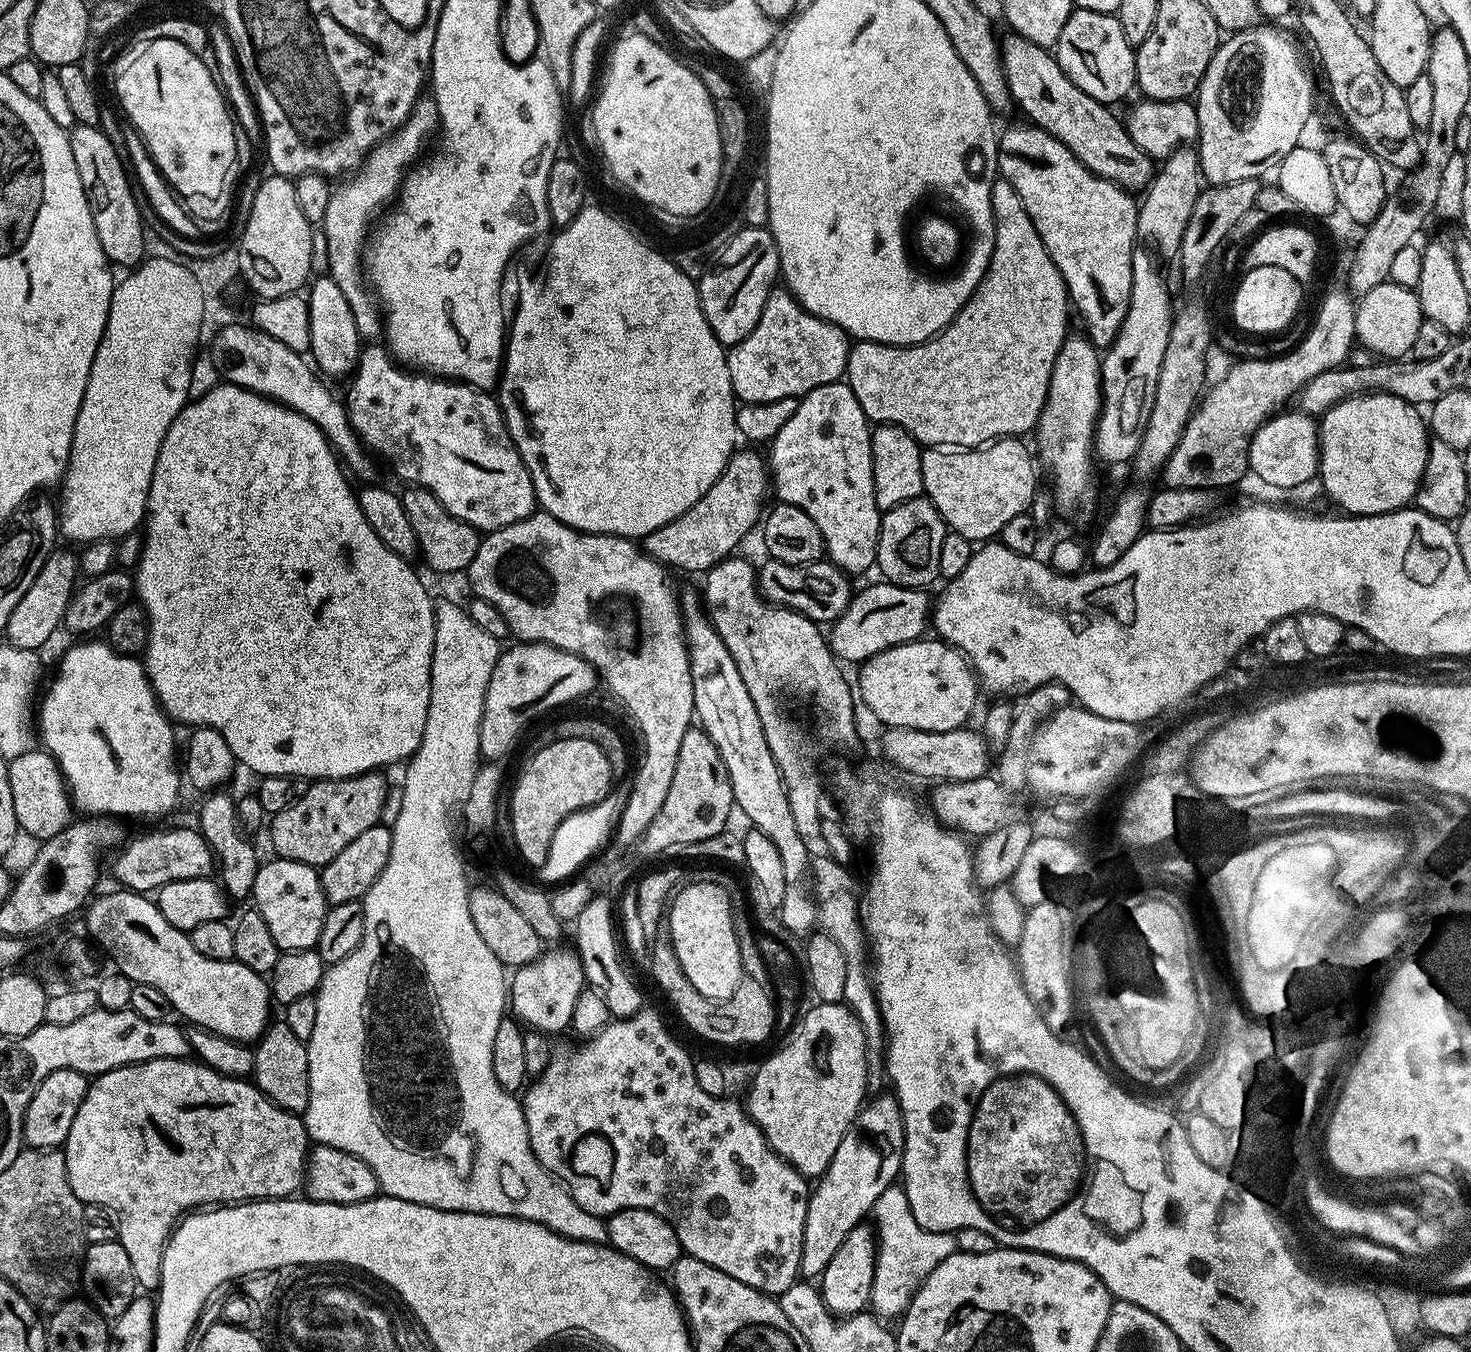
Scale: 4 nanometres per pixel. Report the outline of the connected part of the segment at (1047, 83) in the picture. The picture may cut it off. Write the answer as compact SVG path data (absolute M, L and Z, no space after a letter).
M1008 34L1008 37L1003 37L1000 40L1000 57L1004 60L1004 73L1006 74L1008 89L1012 95L1012 103L1017 109L1021 108L1029 116L1025 117L1035 127L1046 130L1054 138L1062 141L1096 176L1106 178L1110 182L1119 184L1120 187L1129 190L1137 190L1136 188L1140 188L1139 190L1147 189L1154 175L1152 157L1147 156L1132 141L1121 117L1119 120L1112 113L1115 111L1109 105L1090 98L1090 94L1078 90L1078 86L1074 86L1074 82L1070 82L1070 78L1062 70L1062 66L1058 66L1055 55L1049 49L1040 48L1034 42L1030 42L1021 36Z

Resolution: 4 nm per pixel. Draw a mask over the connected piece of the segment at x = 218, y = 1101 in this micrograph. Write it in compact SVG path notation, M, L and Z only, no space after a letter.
M158 1058L157 1060L142 1060L139 1064L127 1064L109 1072L103 1072L95 1077L88 1085L88 1093L78 1106L78 1112L71 1123L69 1136L62 1145L66 1158L66 1174L70 1182L70 1190L86 1206L99 1206L107 1210L118 1221L118 1242L122 1250L130 1257L130 1266L134 1266L134 1278L141 1289L160 1287L160 1267L164 1247L168 1245L168 1238L173 1228L181 1219L193 1210L203 1209L205 1206L231 1206L242 1204L249 1200L282 1200L297 1195L301 1191L304 1174L308 1166L310 1141L308 1127L303 1119L295 1112L287 1112L280 1108L270 1097L256 1087L251 1079L230 1078L226 1074L218 1074L218 1070L210 1070L210 1066L201 1064L195 1058Z

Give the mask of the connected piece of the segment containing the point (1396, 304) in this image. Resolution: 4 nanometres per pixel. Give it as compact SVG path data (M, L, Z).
M1391 282L1374 286L1356 304L1356 339L1379 358L1404 358L1411 353L1422 319L1419 295Z

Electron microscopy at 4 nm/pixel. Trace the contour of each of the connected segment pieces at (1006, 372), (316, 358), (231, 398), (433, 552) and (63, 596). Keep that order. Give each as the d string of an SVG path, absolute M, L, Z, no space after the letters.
M998 178L994 182L994 186L990 190L990 206L992 207L992 215L994 216L994 250L990 254L990 262L988 263L988 269L986 274L982 278L982 282L978 282L978 286L974 290L974 294L971 298L958 310L958 314L953 320L948 323L947 328L940 333L939 336L933 336L932 339L924 341L922 344L909 344L907 346L897 346L894 344L876 344L872 340L861 340L853 343L848 350L848 370L846 373L846 383L854 390L854 398L858 398L858 406L862 406L862 410L868 415L869 421L873 425L879 426L882 424L893 424L899 428L905 428L905 430L914 437L917 444L921 446L947 446L952 450L967 450L970 448L978 448L986 444L991 444L994 440L1003 440L1005 436L1014 436L1017 438L1024 438L1035 429L1038 418L1042 414L1044 409L1044 403L1048 397L1048 387L1050 386L1050 374L1054 370L1054 358L1058 358L1058 350L1064 341L1068 339L1070 335L1070 329L1068 329L1068 308L1070 312L1070 297L1068 295L1068 287L1064 285L1064 279L1062 274L1058 270L1058 266L1054 266L1054 262L1050 258L1050 254L1046 250L1046 246L1042 246L1042 238L1038 238L1038 230L1034 230L1034 222L1030 222L1030 214L1026 214L1026 206L1022 206L1022 198L1018 198L1018 190L1014 190L1014 186L1010 186L1010 182L1006 182L1003 178Z
M321 275L311 281L306 299L310 310L311 363L325 377L344 375L347 377L356 371L356 364L362 351L362 337L354 322L354 310L350 310L350 302L346 302L346 294L338 290L338 282L334 282L331 276Z
M220 382L217 388L204 392L200 397L193 399L184 405L178 418L170 422L170 430L166 430L166 438L162 438L162 450L158 450L158 462L154 462L154 474L150 482L150 494L148 495L148 511L142 525L144 548L141 550L140 560L134 569L134 592L138 597L138 603L144 607L148 615L148 644L142 653L144 668L152 683L154 694L158 702L164 707L164 713L168 719L177 725L188 724L198 728L213 728L226 738L226 746L236 755L237 761L244 764L250 771L256 772L257 777L262 776L304 776L310 782L318 780L341 780L358 774L375 772L387 769L387 764L399 765L412 756L422 742L422 734L426 730L426 714L430 710L430 670L434 658L434 622L436 621L436 609L434 596L424 589L420 576L411 568L405 557L394 554L382 543L382 538L370 530L370 522L366 522L366 514L362 514L357 493L352 492L348 485L349 477L338 459L328 439L322 434L322 430L310 418L298 414L292 408L284 404L278 404L267 396L260 396L256 392L246 390L237 384Z
M415 486L405 489L402 492L404 509L406 518L410 518L410 526L414 526L419 555L424 555L425 562L436 572L463 573L474 562L474 554L478 554L481 533L466 522L454 518L454 514L447 512L430 490Z
M63 546L53 550L46 558L42 570L38 570L38 578L34 578L30 590L22 594L18 606L14 606L10 614L6 629L7 643L14 647L43 649L43 644L56 631L61 631L66 606L71 602L72 594L76 591L81 576L80 557L75 551L72 553L70 549Z

